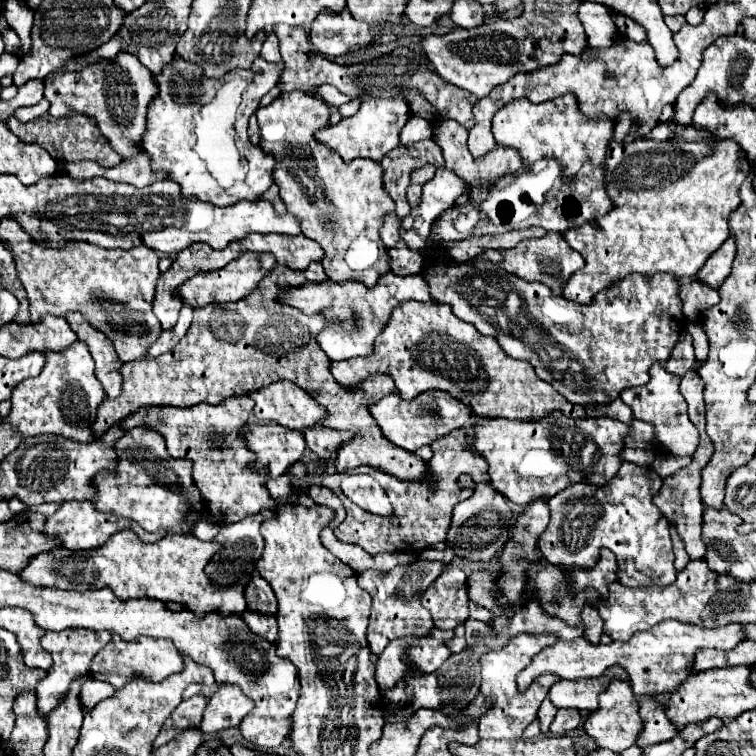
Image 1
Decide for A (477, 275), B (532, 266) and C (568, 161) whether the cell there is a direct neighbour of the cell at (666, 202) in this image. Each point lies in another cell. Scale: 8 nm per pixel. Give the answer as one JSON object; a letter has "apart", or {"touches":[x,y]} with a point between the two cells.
{"A":{"touches":[617,283]},"B":{"touches":[578,253]},"C":{"touches":[610,142]}}

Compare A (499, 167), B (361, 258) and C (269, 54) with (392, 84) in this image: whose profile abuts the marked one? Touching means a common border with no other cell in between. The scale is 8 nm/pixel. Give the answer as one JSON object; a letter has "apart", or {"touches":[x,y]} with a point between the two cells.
{"A":{"touches":[455,122]},"B":{"touches":[295,89]},"C":{"touches":[280,51]}}

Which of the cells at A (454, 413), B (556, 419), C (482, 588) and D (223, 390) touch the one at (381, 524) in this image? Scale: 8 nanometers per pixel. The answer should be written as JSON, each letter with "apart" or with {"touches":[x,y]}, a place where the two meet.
{"A":{"touches":[446,434]},"B":{"touches":[484,459]},"C":"apart","D":{"touches":[414,478]}}

